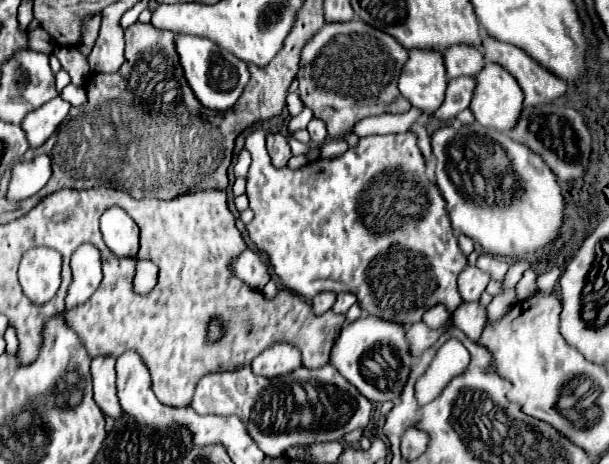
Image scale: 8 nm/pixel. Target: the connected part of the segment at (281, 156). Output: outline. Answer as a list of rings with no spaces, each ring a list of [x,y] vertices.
[[[268,134],[266,136],[266,148],[268,148],[268,154],[272,158],[272,164],[276,168],[286,166],[286,162],[292,156],[290,146],[288,146],[288,142],[286,142],[286,138],[282,134]]]

